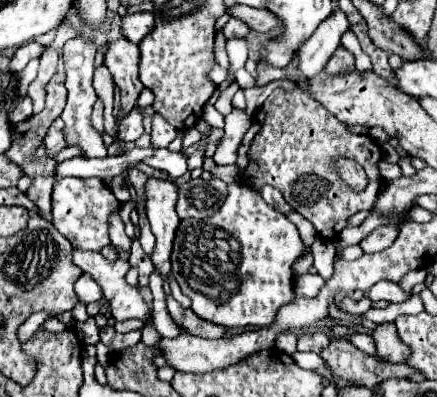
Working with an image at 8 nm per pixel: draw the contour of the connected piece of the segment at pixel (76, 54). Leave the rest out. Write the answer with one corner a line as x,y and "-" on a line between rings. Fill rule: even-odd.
72,38
64,44
62,48
62,60
64,60
64,70
66,70
66,88
68,88
68,104
62,112
64,120
64,138
68,146
76,146
82,150
82,156
88,158
106,157
106,146
102,142
100,132
92,126
90,122
90,112
96,102
96,92
92,88
92,74
94,74
94,56
96,56
96,46
88,38

